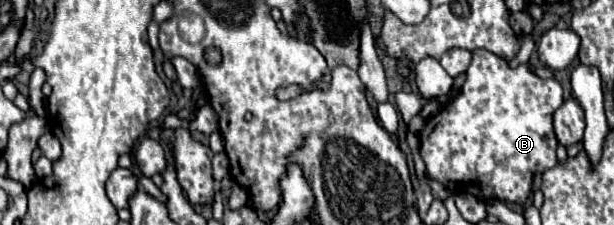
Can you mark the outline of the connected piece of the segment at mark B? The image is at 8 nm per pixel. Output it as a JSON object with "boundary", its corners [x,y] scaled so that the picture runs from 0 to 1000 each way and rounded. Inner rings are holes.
{"boundary":[[[790,218],[767,236],[761,360],[735,458],[721,467],[702,547],[682,591],[682,689],[692,716],[695,778],[721,813],[731,849],[751,867],[774,867],[780,884],[816,884],[832,902],[855,902],[865,858],[868,778],[904,742],[907,618],[901,582],[901,493],[917,458],[917,396],[904,351],[878,351],[862,289],[832,307],[829,280]]]}

